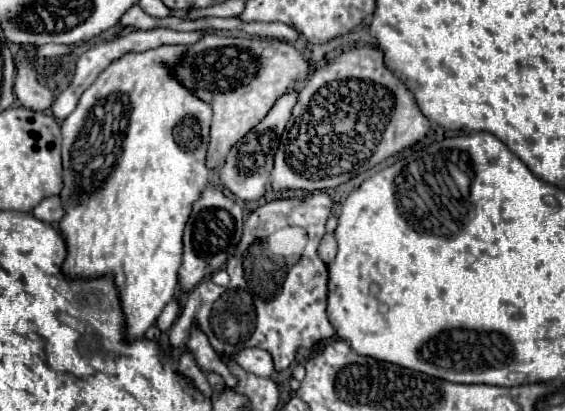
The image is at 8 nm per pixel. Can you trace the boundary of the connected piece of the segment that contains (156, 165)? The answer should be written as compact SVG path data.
M175 45L175 47L159 47L153 51L145 53L127 53L119 61L111 63L97 79L95 83L81 95L81 101L77 109L65 119L61 125L61 135L63 135L63 149L61 149L61 159L63 159L63 189L59 193L61 205L65 215L59 221L59 231L65 239L67 245L67 257L63 263L63 275L69 279L95 279L95 277L105 277L113 275L113 283L119 291L121 299L121 309L125 315L125 339L127 341L137 341L145 337L147 329L157 321L165 305L173 299L173 293L177 289L177 271L181 267L181 251L183 251L183 229L185 223L191 215L191 205L193 201L201 195L203 187L209 183L209 169L205 165L205 155L207 155L207 143L209 143L209 125L211 125L211 107L203 101L199 101L191 91L181 87L177 79L171 77L171 67L175 61L183 55L185 47Z

